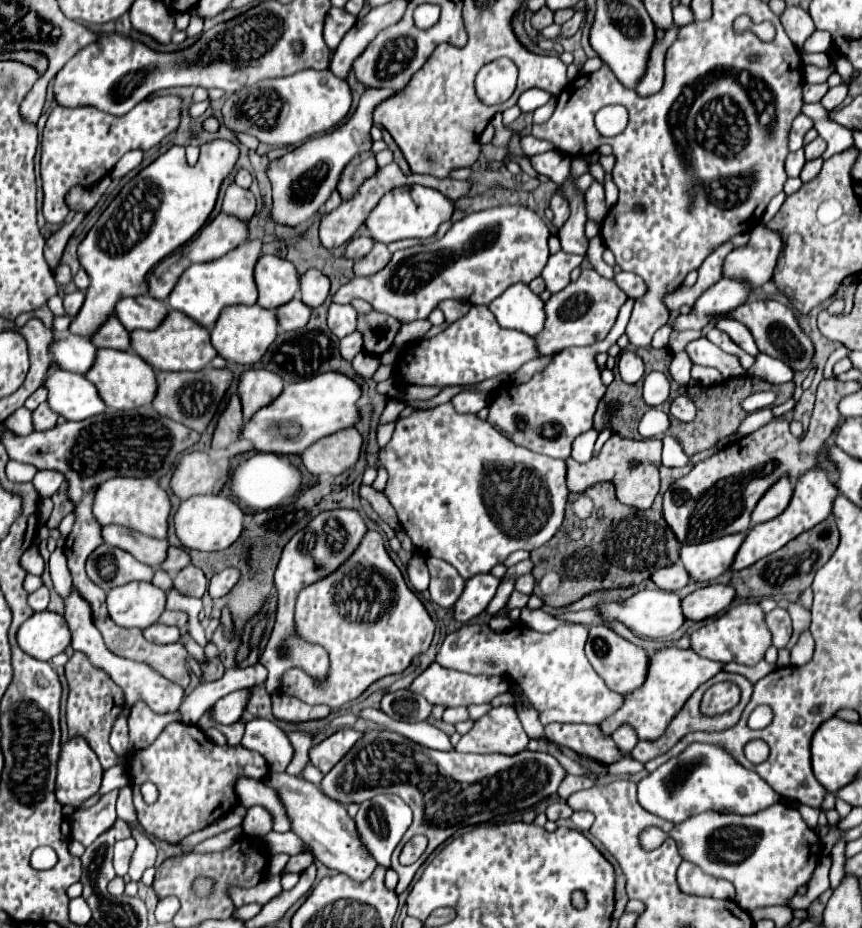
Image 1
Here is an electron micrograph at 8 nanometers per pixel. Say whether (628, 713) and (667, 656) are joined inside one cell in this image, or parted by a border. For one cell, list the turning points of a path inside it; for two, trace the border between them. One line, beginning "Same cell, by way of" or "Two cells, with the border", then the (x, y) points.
Same cell, by way of (632, 706)

